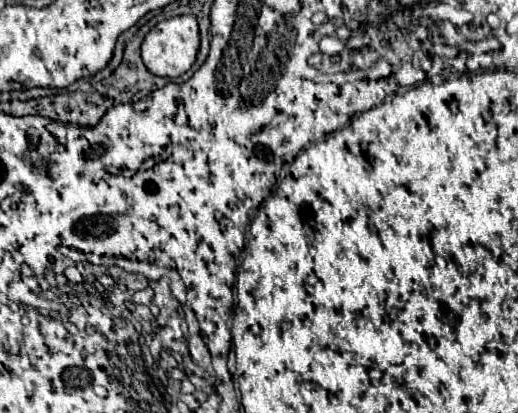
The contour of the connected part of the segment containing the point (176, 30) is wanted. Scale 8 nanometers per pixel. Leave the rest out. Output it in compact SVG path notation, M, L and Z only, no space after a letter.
M174 16L174 18L158 22L144 36L144 40L142 40L142 60L154 76L176 78L176 76L182 76L184 72L190 70L190 66L196 60L198 46L200 46L200 36L198 36L196 18L194 16Z

